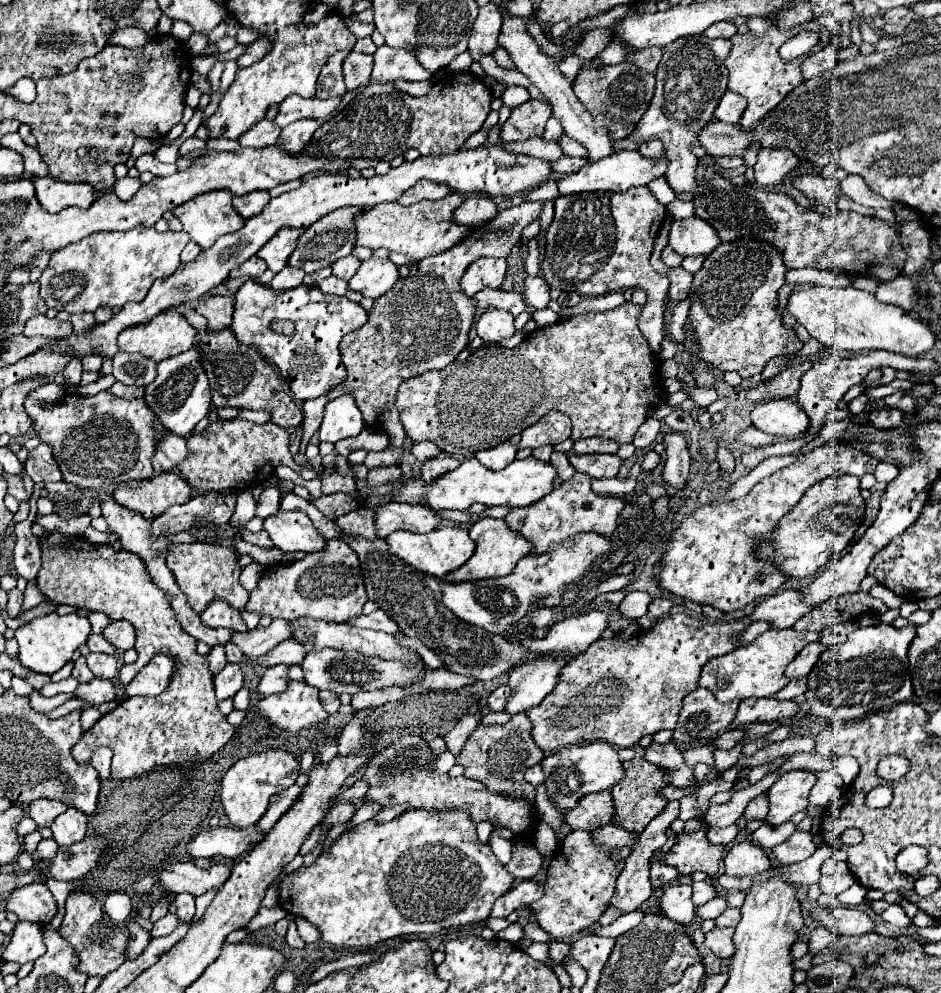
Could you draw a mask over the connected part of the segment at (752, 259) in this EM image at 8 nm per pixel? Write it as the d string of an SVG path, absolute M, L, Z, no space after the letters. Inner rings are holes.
M735 240L729 244L719 244L707 256L701 270L693 274L695 284L689 292L689 298L695 300L689 310L689 322L701 346L701 358L705 362L713 364L719 372L735 370L741 378L749 378L761 372L769 358L793 354L803 348L803 342L799 342L797 334L789 330L777 314L777 290L785 284L785 272L787 268L781 260L781 254L773 246L761 244L757 240Z

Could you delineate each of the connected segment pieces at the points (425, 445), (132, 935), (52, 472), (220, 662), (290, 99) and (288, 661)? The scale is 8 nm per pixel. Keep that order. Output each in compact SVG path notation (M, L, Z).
M419 442L419 444L413 444L411 452L413 452L413 456L415 456L419 462L423 462L425 458L429 460L429 458L435 458L435 456L441 454L439 446L433 444L433 442Z
M129 918L127 928L129 928L129 948L127 948L127 958L137 958L137 956L145 950L145 946L149 944L151 936L149 936L149 932L147 932L143 926L139 926L133 918Z
M45 442L39 444L33 452L29 452L25 470L31 476L31 480L37 484L39 482L47 484L47 482L63 480L63 476L59 472L59 464L55 462L55 456L53 456L53 448Z
M221 646L221 648L211 648L211 652L205 656L205 660L207 660L207 664L209 664L209 672L211 672L211 676L217 676L217 674L225 668L225 664L227 664L223 646Z
M287 96L279 104L279 112L275 116L275 124L279 128L285 128L287 124L301 120L301 118L325 118L333 114L339 106L341 98L329 98L329 100L319 100L319 98L301 98L301 96Z
M285 640L281 644L277 644L273 650L269 650L265 656L259 658L259 664L269 668L269 666L277 666L277 664L285 664L285 666L293 666L293 664L301 664L305 654L303 642L299 640Z

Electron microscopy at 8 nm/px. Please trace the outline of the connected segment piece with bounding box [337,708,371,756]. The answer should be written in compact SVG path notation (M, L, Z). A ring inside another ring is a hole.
M363 708L358 712L354 720L345 727L339 739L337 756L347 756L347 754L358 752L361 748L367 746L367 740L362 735L362 724L365 714L369 710L371 708Z

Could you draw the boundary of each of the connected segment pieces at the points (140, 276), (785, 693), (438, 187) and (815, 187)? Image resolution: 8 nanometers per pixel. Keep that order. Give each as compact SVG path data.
M143 224L127 232L97 232L57 250L43 270L39 284L41 296L49 308L69 314L95 312L99 306L123 306L125 302L141 302L157 278L169 276L181 264L179 256L189 242L187 232L157 232Z
M801 678L801 680L791 680L785 688L781 688L773 698L787 698L787 700L791 700L791 698L795 698L795 696L799 696L799 694L805 694L805 690L807 690L807 678Z
M419 180L413 188L409 188L405 194L399 196L399 204L403 206L409 206L413 202L419 202L423 198L427 200L439 200L443 196L449 196L451 194L451 188L447 184L437 184L437 182L431 182L431 180Z
M807 174L807 176L799 176L793 180L793 186L799 188L809 200L817 202L817 204L825 204L829 208L839 208L839 210L853 210L853 212L861 212L861 214L871 214L871 208L859 206L853 200L849 200L847 196L843 196L841 192L841 182L835 178L821 178L817 174Z

